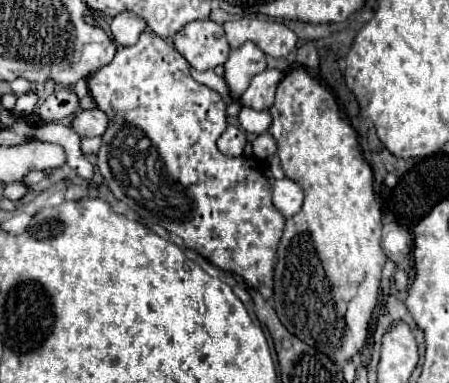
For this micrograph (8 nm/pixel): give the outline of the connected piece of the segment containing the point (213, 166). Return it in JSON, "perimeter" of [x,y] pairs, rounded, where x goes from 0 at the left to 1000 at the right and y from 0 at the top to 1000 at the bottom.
{"perimeter":[[[323,81],[310,112],[265,123],[252,164],[212,185],[198,206],[198,243],[212,274],[238,295],[243,326],[229,347],[229,379],[216,399],[216,436],[256,514],[305,551],[314,577],[394,619],[412,645],[461,671],[479,697],[537,718],[590,781],[608,770],[608,697],[617,634],[630,614],[635,567],[604,530],[604,452],[581,415],[501,410],[479,368],[506,337],[501,264],[439,217],[421,191],[412,149],[341,81]]]}

